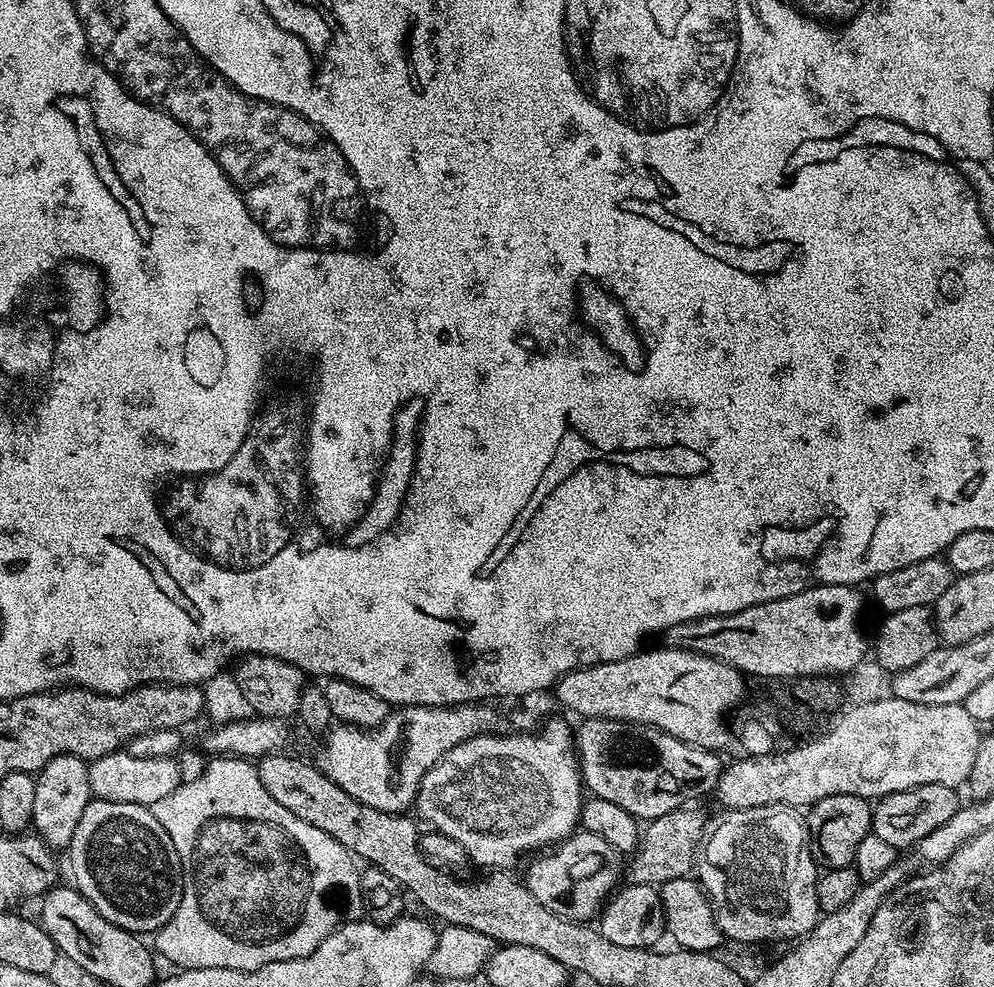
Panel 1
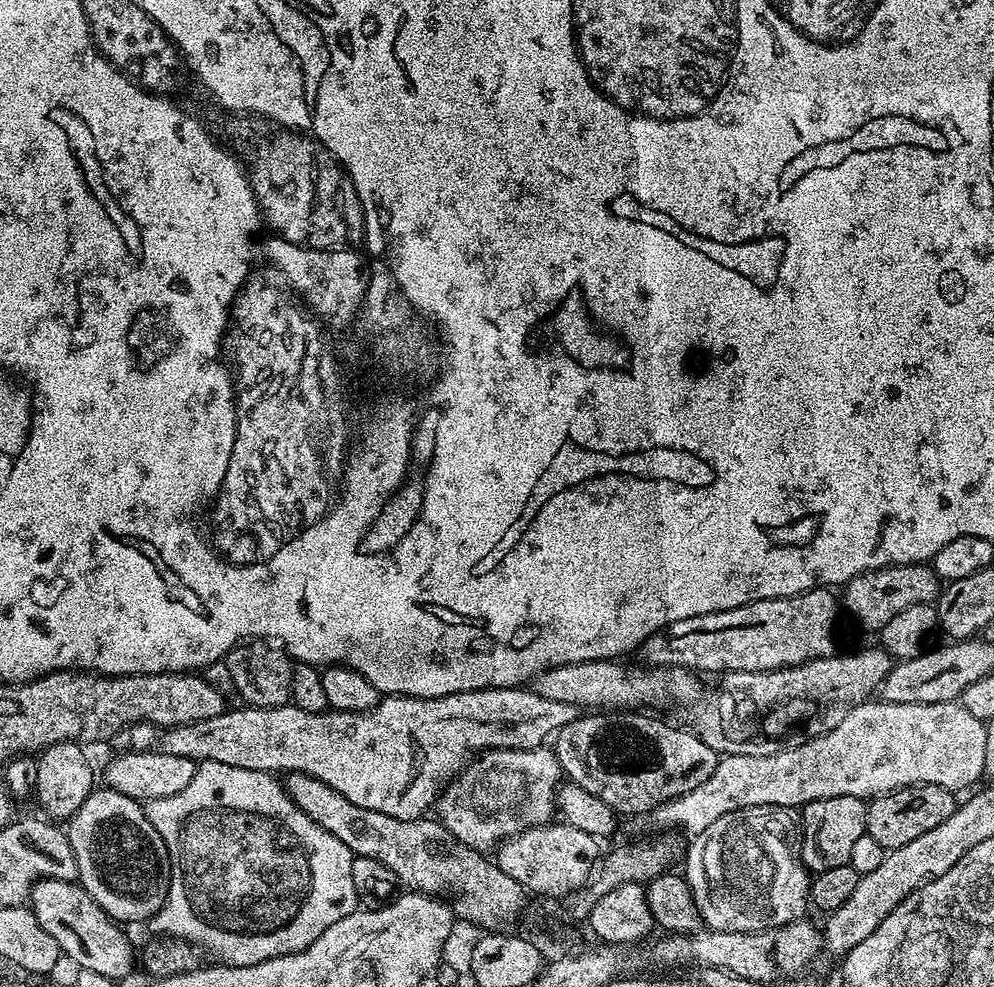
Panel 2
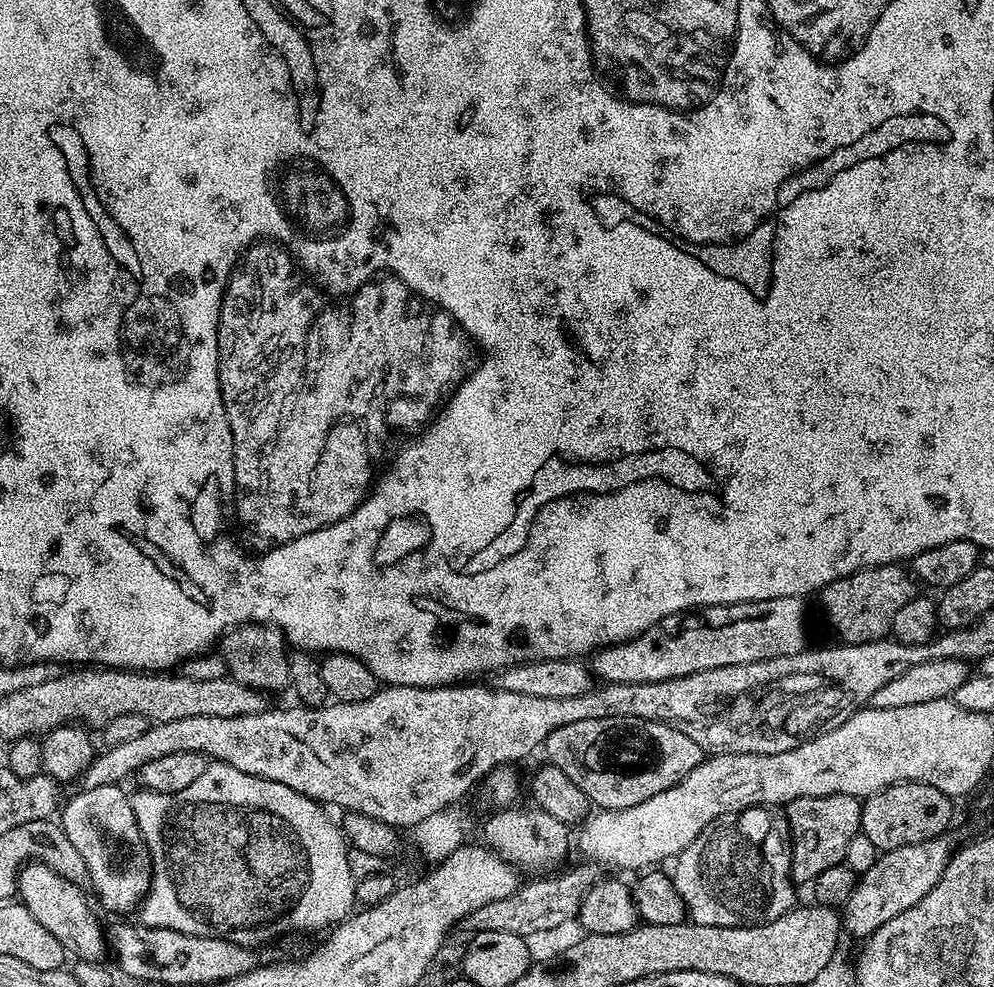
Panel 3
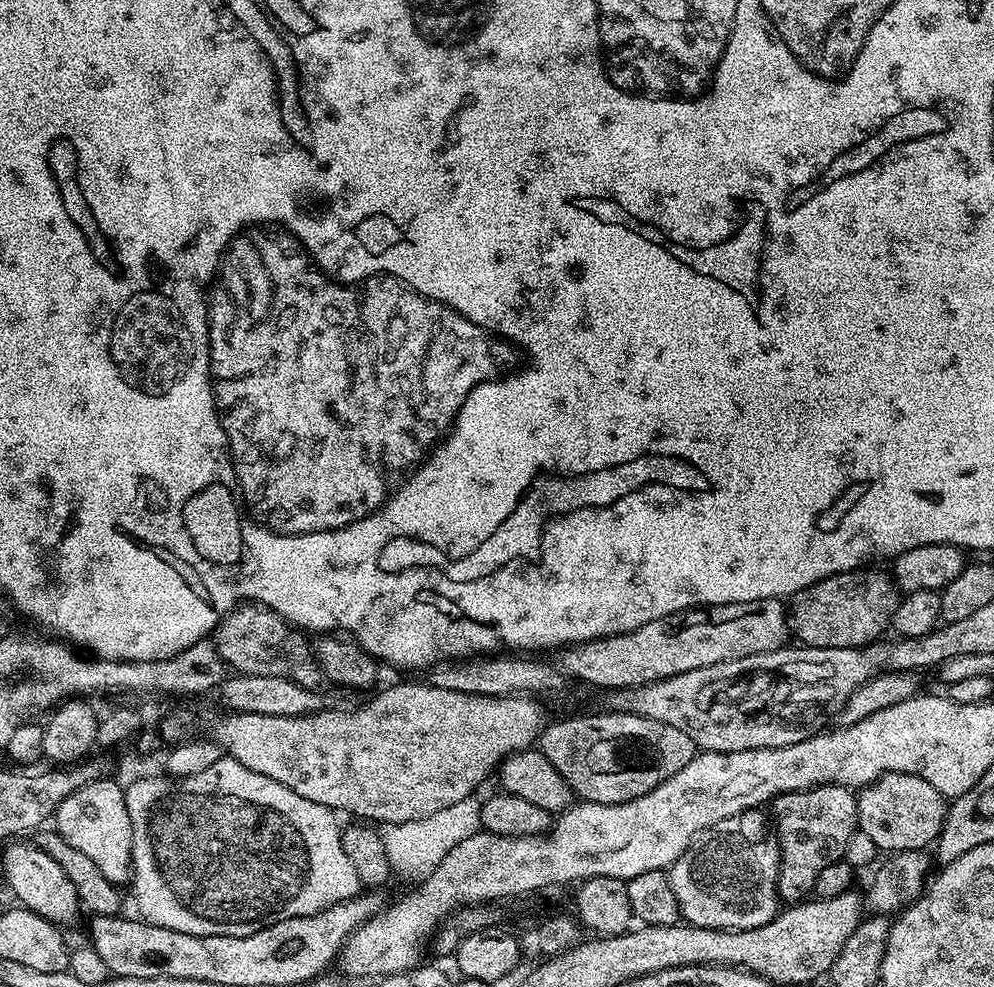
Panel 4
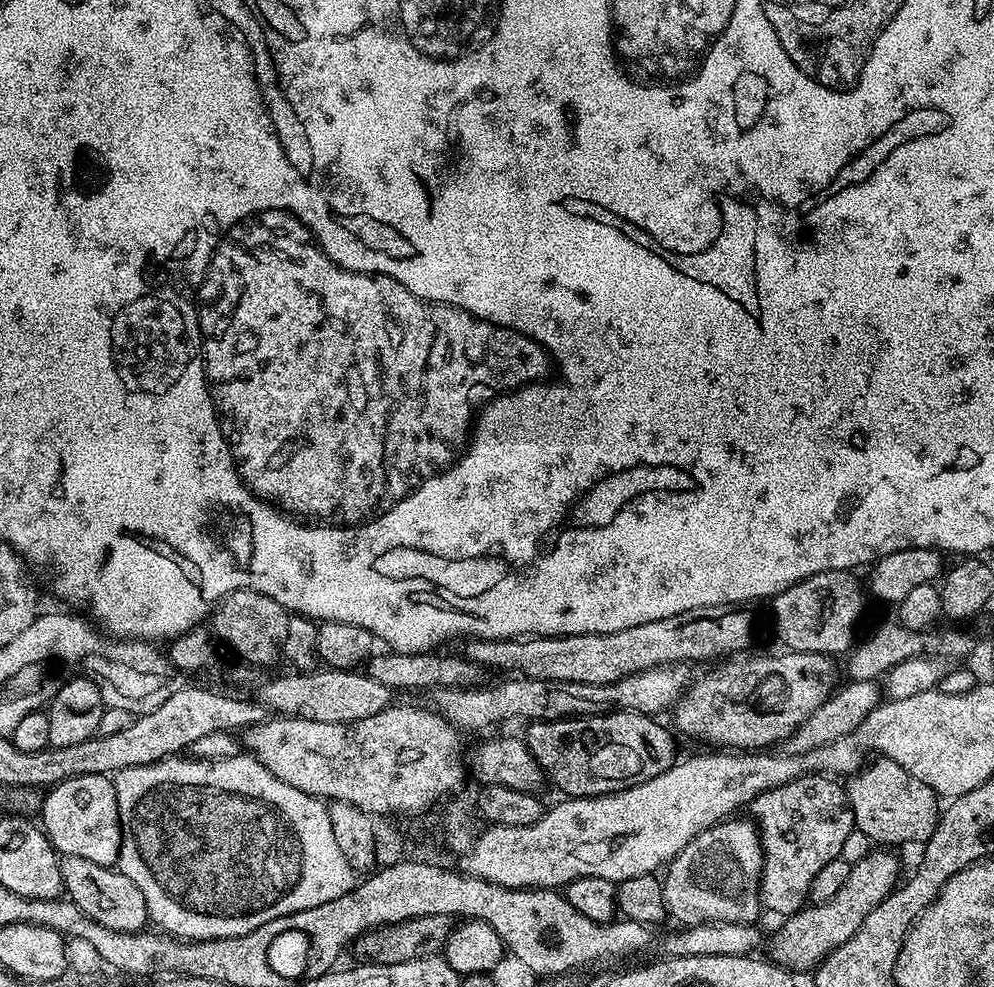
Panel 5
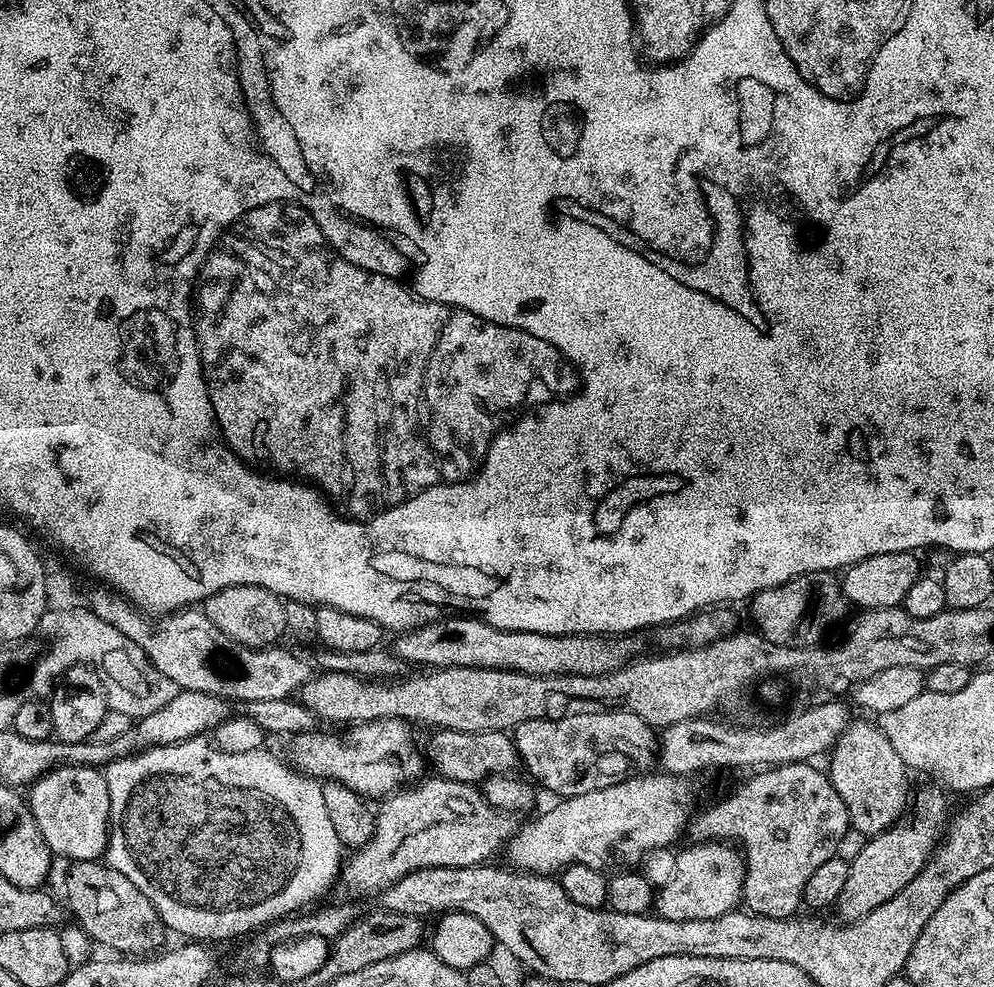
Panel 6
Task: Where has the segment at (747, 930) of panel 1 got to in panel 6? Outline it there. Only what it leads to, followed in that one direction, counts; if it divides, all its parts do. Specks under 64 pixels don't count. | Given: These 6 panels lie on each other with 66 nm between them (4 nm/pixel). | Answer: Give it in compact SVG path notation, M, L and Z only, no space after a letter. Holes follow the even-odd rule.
M696 842L676 860L672 868L672 877L664 884L664 889L654 896L654 908L657 913L671 920L689 920L690 918L718 918L723 912L733 911L741 903L744 894L744 857L728 842Z

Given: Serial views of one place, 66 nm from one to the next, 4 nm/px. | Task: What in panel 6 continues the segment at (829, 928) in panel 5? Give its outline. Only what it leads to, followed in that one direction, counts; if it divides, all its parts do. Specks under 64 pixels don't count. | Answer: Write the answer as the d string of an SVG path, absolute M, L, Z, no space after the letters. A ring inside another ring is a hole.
M940 786L915 789L914 799L910 804L912 817L901 819L898 824L879 832L877 836L868 839L862 846L862 854L854 858L848 866L846 883L842 894L838 894L838 902L834 912L841 921L851 922L858 918L866 918L870 910L878 910L882 902L890 902L898 890L902 890L924 868L924 864L940 843L949 823L948 800L945 789ZM945 796L945 797L944 797ZM840 916L841 917L840 917Z

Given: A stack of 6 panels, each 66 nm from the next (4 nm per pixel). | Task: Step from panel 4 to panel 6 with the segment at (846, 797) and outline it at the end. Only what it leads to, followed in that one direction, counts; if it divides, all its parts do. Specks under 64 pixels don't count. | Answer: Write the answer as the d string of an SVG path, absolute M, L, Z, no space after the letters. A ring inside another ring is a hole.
M812 762L802 764L780 764L776 768L765 768L757 771L749 780L744 780L737 786L733 792L725 794L721 800L713 802L709 808L704 808L695 813L689 819L686 829L687 835L692 835L691 838L696 842L735 842L738 845L739 851L744 857L744 894L742 904L749 912L754 912L758 916L766 918L778 918L779 920L789 919L801 911L804 903L804 891L806 890L806 881L814 875L814 870L818 870L818 866L822 866L826 862L830 862L830 858L836 855L838 850L838 842L842 839L842 834L846 834L849 828L848 811L842 802L842 798L838 798L838 790L834 790L834 786L828 781L827 771L816 769L817 765Z

